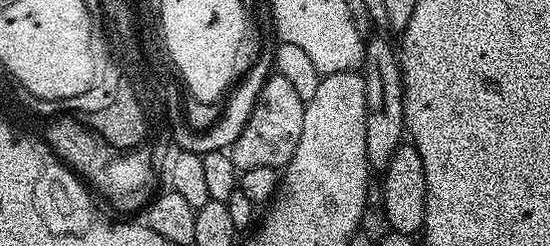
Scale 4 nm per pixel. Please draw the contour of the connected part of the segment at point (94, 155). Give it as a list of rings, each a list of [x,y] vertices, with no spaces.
[[[81,139],[78,142],[67,142],[67,150],[72,154],[76,165],[83,168],[80,177],[97,194],[100,192],[120,212],[117,214],[132,215],[128,213],[134,212],[135,209],[137,211],[143,210],[157,192],[158,171],[156,175],[156,169],[152,166],[152,157],[147,153],[147,148],[137,147],[127,151],[117,152],[114,155],[111,148],[102,148],[100,143],[92,146],[91,141]]]

